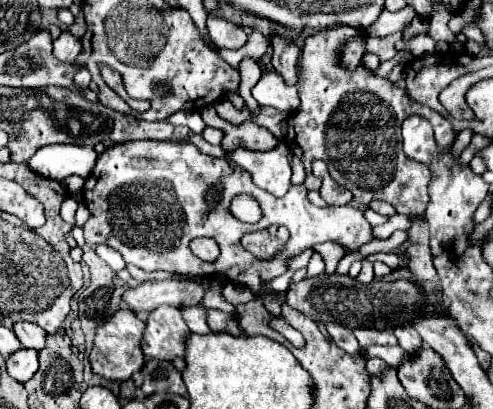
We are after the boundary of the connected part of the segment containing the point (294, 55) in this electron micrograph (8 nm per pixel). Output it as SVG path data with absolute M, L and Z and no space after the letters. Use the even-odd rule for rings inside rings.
M272 36L272 66L288 86L298 82L298 54L300 50L296 46L284 42L280 36Z

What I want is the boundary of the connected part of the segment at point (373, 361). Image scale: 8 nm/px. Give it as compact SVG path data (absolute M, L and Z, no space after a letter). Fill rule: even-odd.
M368 358L366 360L366 372L368 372L368 376L382 376L388 370L390 370L390 366L384 360L380 360L380 358Z

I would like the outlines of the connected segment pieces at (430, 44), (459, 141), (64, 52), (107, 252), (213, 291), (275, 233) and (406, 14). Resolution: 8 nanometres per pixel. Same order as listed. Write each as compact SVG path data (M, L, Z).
M420 34L416 38L412 38L410 42L399 41L396 43L396 49L407 49L412 52L415 58L420 58L420 56L434 54L435 53L436 42L428 34Z
M470 129L461 131L455 138L453 143L453 155L458 157L461 152L470 144L474 133Z
M64 32L64 34L60 34L58 40L54 40L54 56L64 64L78 66L76 58L80 52L82 52L80 40L76 40L70 32Z
M96 246L96 254L114 270L114 272L118 272L118 270L122 270L125 268L124 258L114 250L114 248L110 248L110 246Z
M212 284L212 288L205 292L202 304L206 308L216 308L222 312L234 312L234 306L228 300L224 300L224 296L220 294L220 286L216 286L216 284Z
M272 225L262 231L246 234L242 238L242 246L258 260L270 260L280 252L280 248L286 248L288 240L289 232L284 226Z
M406 6L398 12L390 12L390 10L384 10L378 20L366 28L366 34L368 36L378 36L378 38L384 38L392 32L398 32L404 28L404 24L408 24L408 20L414 18L414 8L412 6Z

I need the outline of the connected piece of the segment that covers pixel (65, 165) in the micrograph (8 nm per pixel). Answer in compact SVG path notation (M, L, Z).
M50 144L42 146L30 160L28 166L36 174L50 180L64 180L70 174L88 178L96 164L98 154L94 148L78 148L74 144Z

